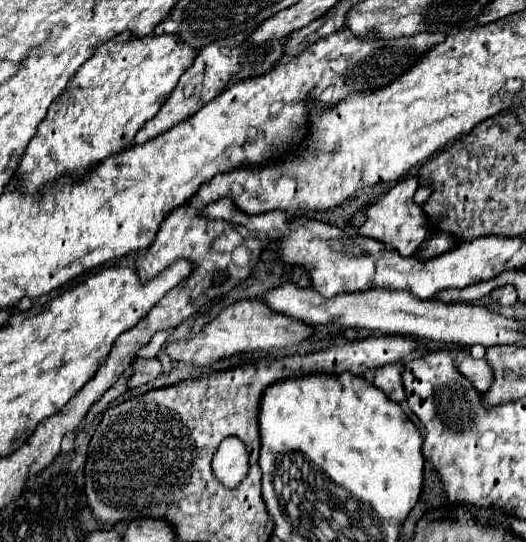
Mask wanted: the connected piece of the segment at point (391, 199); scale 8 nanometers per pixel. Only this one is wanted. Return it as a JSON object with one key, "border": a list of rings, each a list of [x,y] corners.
{"border":[[[410,175],[402,181],[398,181],[384,197],[378,199],[378,203],[368,205],[366,223],[362,227],[358,227],[356,233],[364,235],[364,237],[378,239],[386,247],[390,247],[394,251],[400,251],[400,255],[404,255],[404,257],[414,255],[418,245],[424,241],[424,237],[428,233],[428,217],[422,211],[422,207],[418,207],[412,201],[412,195],[416,193],[416,189],[418,189],[418,175]]]}

